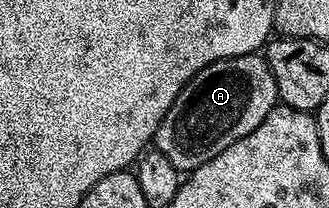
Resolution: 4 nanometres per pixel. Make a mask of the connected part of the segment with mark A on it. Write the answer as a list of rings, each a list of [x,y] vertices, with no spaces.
[[[250,53],[221,59],[193,75],[181,95],[177,95],[155,133],[154,148],[175,169],[196,169],[201,163],[209,163],[213,155],[221,155],[237,139],[252,133],[278,101],[277,83],[267,66],[266,56]]]

